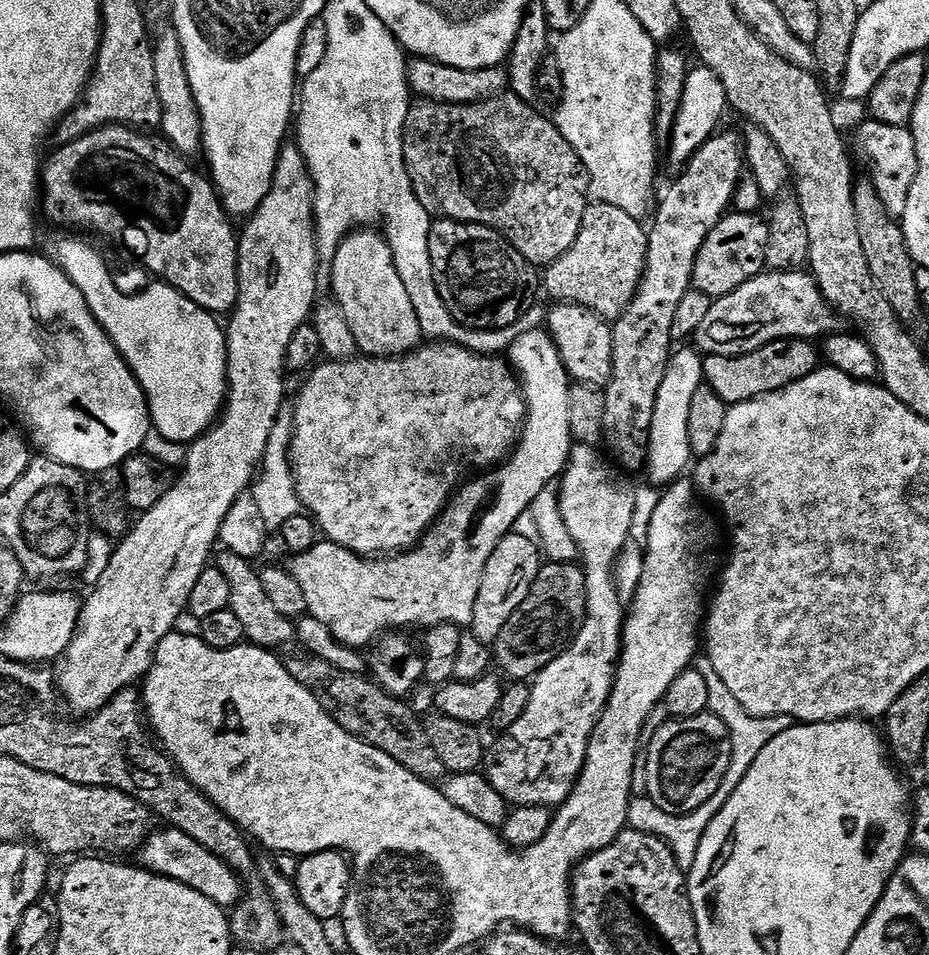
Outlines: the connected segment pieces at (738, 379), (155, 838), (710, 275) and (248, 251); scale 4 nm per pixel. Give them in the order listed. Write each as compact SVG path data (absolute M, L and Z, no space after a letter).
M775 340L758 351L741 356L704 356L704 383L708 384L730 406L750 402L762 394L770 394L774 390L782 390L821 367L822 356L817 345L810 340Z
M164 826L153 831L152 835L140 845L138 849L139 863L147 868L149 872L157 872L171 880L182 882L190 886L190 890L198 890L210 898L218 907L231 910L240 903L242 899L242 888L240 892L241 877L222 858L210 854L206 846L198 846L190 834L182 834L178 829Z
M729 211L710 230L706 242L702 242L702 250L698 250L698 258L694 262L692 288L695 291L713 298L725 296L742 282L750 282L750 278L759 276L766 268L766 242L768 241L768 225L759 215L750 212Z
M295 142L285 143L284 147L280 149L276 169L272 175L270 194L266 194L266 198L262 198L258 210L253 216L247 217L245 224L248 225L245 226L244 232L242 228L238 236L240 241L240 297L238 298L234 311L231 313L230 319L232 321L226 324L226 339L228 341L228 395L216 423L208 431L202 433L200 437L192 441L191 444L187 445L186 455L182 465L182 471L184 473L181 476L179 473L175 477L172 488L166 494L166 498L162 498L162 502L158 502L158 506L154 506L137 519L140 521L137 522L136 529L132 533L129 531L123 537L125 540L117 546L116 553L109 558L108 565L101 570L100 577L96 580L96 589L89 594L88 600L86 596L86 599L83 601L80 610L80 621L76 627L76 637L70 642L68 651L63 657L62 665L64 664L64 669L61 670L60 676L58 672L59 695L62 697L63 703L65 700L69 708L77 715L75 717L87 718L99 712L101 708L105 708L124 688L139 685L152 669L152 660L156 656L156 647L160 645L162 638L166 638L168 633L177 627L176 619L180 615L182 617L185 615L188 607L188 599L190 598L190 590L194 590L194 582L198 582L198 577L202 575L202 570L209 567L210 561L213 559L214 551L212 552L212 547L217 547L222 522L226 522L226 514L230 514L230 506L234 506L236 499L249 491L252 481L256 478L260 462L264 459L264 451L266 450L266 442L270 438L270 430L274 430L274 422L278 418L280 409L285 407L284 376L286 377L286 369L284 367L284 359L286 358L286 346L290 346L290 338L294 334L294 330L298 330L298 326L309 323L310 317L313 315L314 309L318 304L318 299L316 300L316 268L318 269L318 257L316 254L316 215L314 214L314 206L312 205L312 175L308 173L306 158L302 155L299 146Z

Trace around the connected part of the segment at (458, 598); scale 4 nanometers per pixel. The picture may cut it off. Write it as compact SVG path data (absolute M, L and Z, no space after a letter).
M544 330L522 334L512 344L510 363L520 387L524 389L524 400L528 403L528 418L524 421L520 443L495 470L469 479L449 500L447 508L421 536L416 547L387 558L369 558L331 542L317 542L310 550L297 552L291 557L290 571L298 586L302 586L302 594L306 594L307 615L318 618L318 622L322 622L322 626L326 626L338 642L364 650L389 630L427 630L439 624L471 625L474 602L478 602L482 574L486 570L486 562L490 562L490 554L494 554L494 550L498 550L498 542L513 531L515 522L523 512L531 509L534 498L538 498L546 486L563 476L574 447L570 430L572 384L556 344Z

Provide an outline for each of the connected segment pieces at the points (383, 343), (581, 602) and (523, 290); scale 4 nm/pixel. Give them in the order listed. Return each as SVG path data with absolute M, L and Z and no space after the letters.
M357 230L338 246L330 265L334 302L346 314L357 349L368 358L405 356L421 347L422 333L414 302L398 278L387 240L376 230Z
M545 563L540 569L526 602L514 610L510 622L502 626L494 645L494 664L509 681L531 681L554 658L562 655L576 641L586 618L586 578L579 563L554 564Z
M436 218L430 230L430 262L434 282L446 310L467 328L514 326L535 304L542 292L537 265L526 262L502 234L481 224Z

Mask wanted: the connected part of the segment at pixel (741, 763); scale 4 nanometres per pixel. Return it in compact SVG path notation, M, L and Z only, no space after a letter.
M728 696L726 702L728 703L726 719L732 735L732 753L730 754L730 770L726 770L723 789L716 792L714 798L710 798L710 802L702 802L702 806L698 810L692 811L688 815L667 814L656 802L644 794L633 797L630 810L627 812L629 828L662 838L666 842L666 846L670 846L678 866L685 874L694 866L694 858L698 858L698 846L702 846L702 834L706 834L706 826L710 826L710 822L714 822L718 810L722 810L722 806L726 806L728 796L734 794L734 790L738 790L746 770L750 770L750 766L754 766L754 758L758 758L758 754L762 754L766 742L778 738L778 734L782 734L794 723L789 716L775 716L774 718L751 716L740 705L738 698L733 696Z

